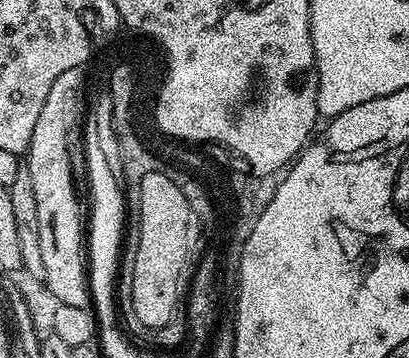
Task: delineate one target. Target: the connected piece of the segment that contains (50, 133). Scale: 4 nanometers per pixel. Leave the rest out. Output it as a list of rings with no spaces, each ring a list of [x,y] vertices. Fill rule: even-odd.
[[[74,68],[73,70],[65,70],[65,74],[61,74],[61,78],[57,78],[57,82],[53,82],[52,88],[49,90],[49,98],[45,98],[45,107],[41,110],[41,115],[37,117],[37,126],[33,126],[33,138],[29,142],[25,153],[25,163],[29,166],[29,174],[33,178],[33,194],[37,197],[37,218],[39,219],[39,228],[41,230],[41,259],[45,262],[45,274],[42,279],[47,283],[47,288],[56,297],[58,303],[65,306],[85,306],[91,308],[93,297],[91,295],[91,285],[89,283],[89,248],[85,243],[85,220],[79,217],[79,200],[75,197],[75,176],[71,173],[71,135],[78,133],[81,128],[83,116],[83,68]]]

